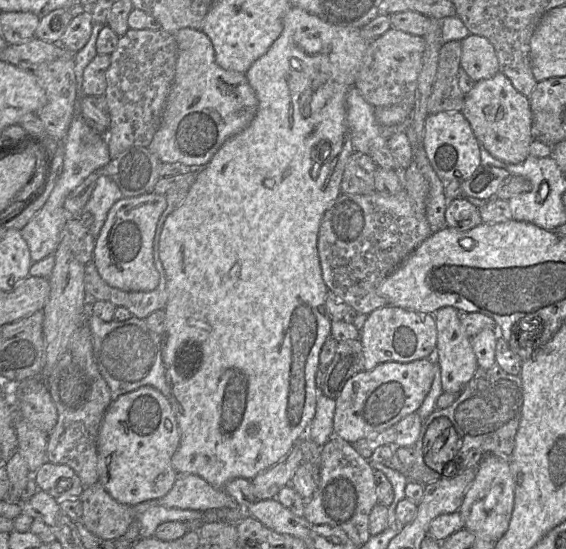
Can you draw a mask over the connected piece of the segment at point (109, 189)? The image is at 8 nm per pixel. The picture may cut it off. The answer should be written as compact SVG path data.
M102 175L97 179L95 188L82 209L82 212L89 212L94 217L94 222L89 228L95 239L100 233L110 208L121 198L123 195L120 188L110 177Z

